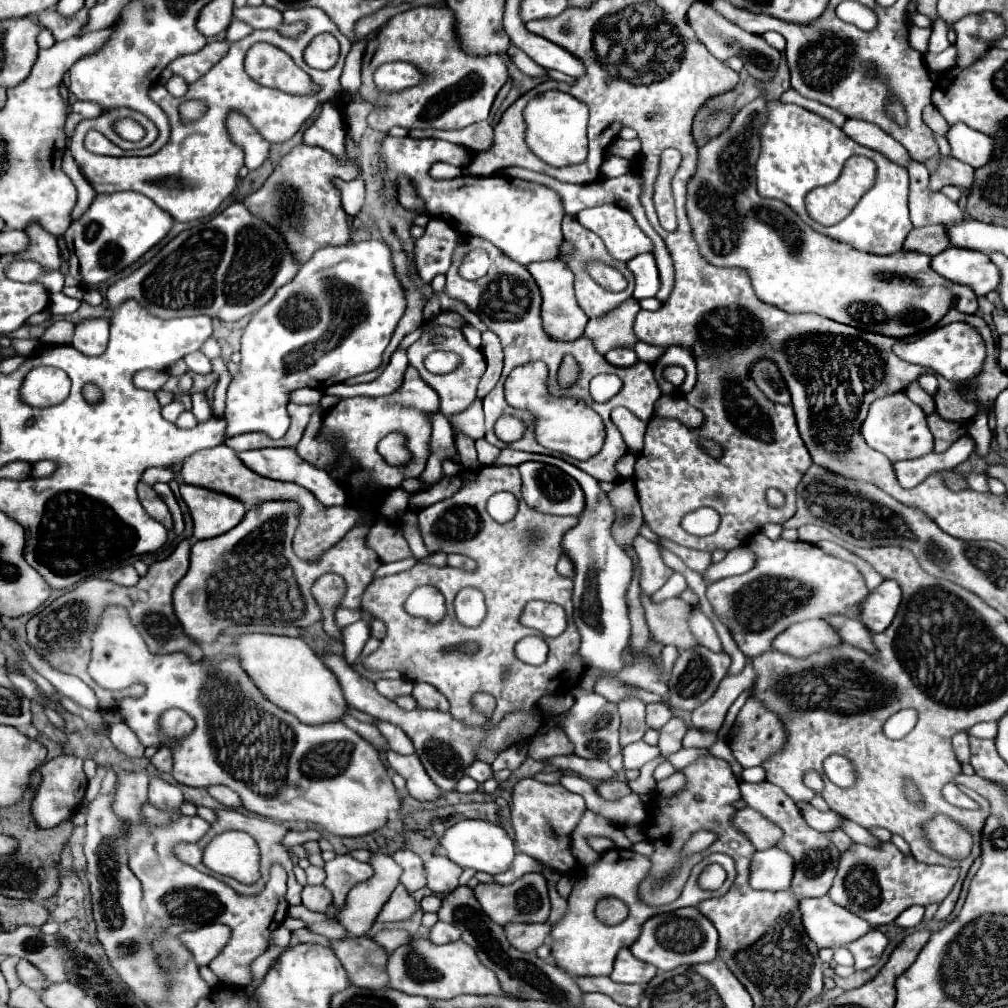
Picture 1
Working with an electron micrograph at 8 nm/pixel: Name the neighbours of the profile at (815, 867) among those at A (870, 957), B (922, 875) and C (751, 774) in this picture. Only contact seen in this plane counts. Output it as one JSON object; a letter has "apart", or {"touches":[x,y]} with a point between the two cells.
{"A":"apart","B":{"touches":[835,874]},"C":{"touches":[754,782]}}

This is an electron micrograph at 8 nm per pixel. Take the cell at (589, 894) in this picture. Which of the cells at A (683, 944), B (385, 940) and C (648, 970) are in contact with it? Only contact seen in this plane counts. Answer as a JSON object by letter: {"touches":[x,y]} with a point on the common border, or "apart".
{"A":{"touches":[642,926]},"B":"apart","C":{"touches":[616,956]}}

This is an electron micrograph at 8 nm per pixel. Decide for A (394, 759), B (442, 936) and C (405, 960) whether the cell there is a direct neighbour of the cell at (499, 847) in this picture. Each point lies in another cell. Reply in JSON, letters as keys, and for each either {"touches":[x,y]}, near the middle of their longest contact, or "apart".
{"A":"apart","B":"apart","C":"apart"}

